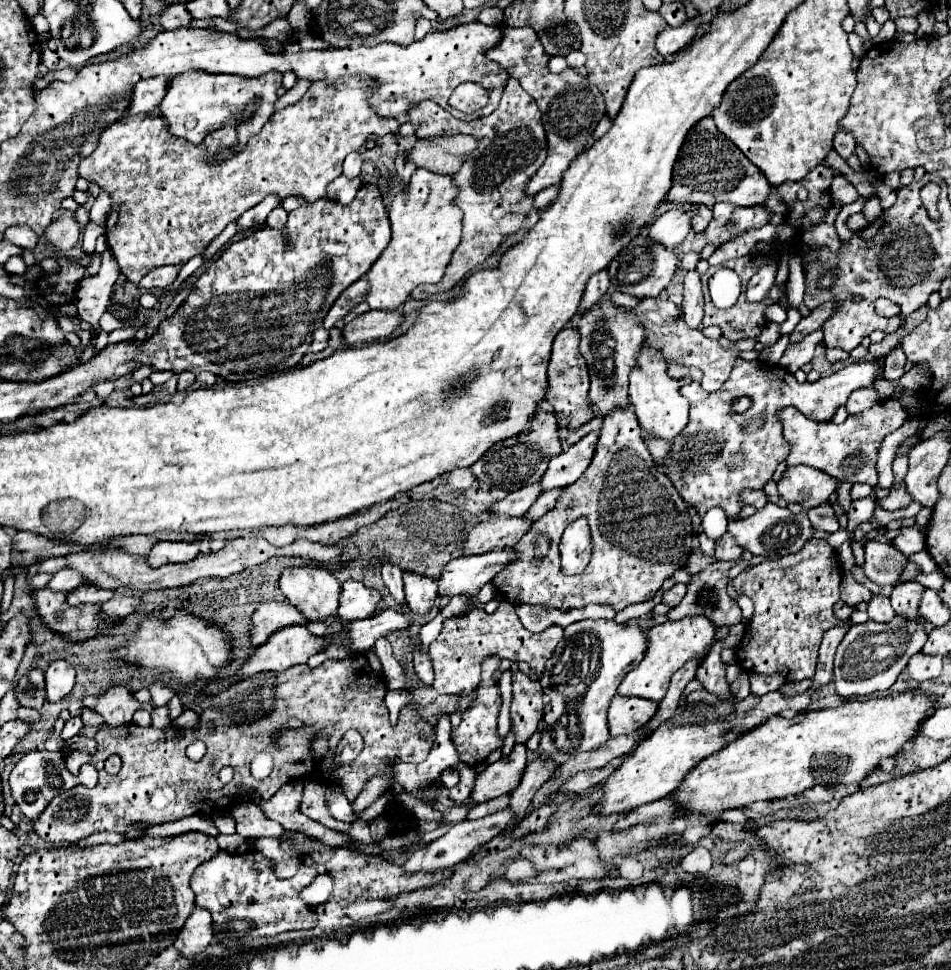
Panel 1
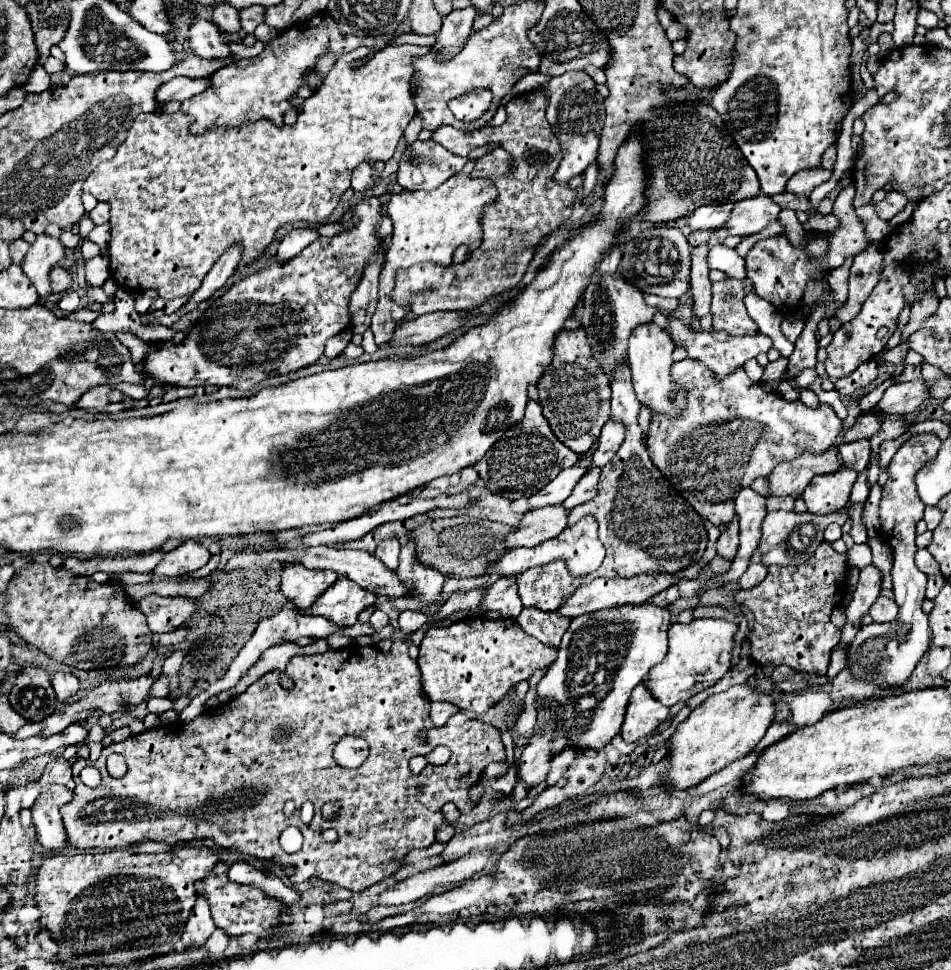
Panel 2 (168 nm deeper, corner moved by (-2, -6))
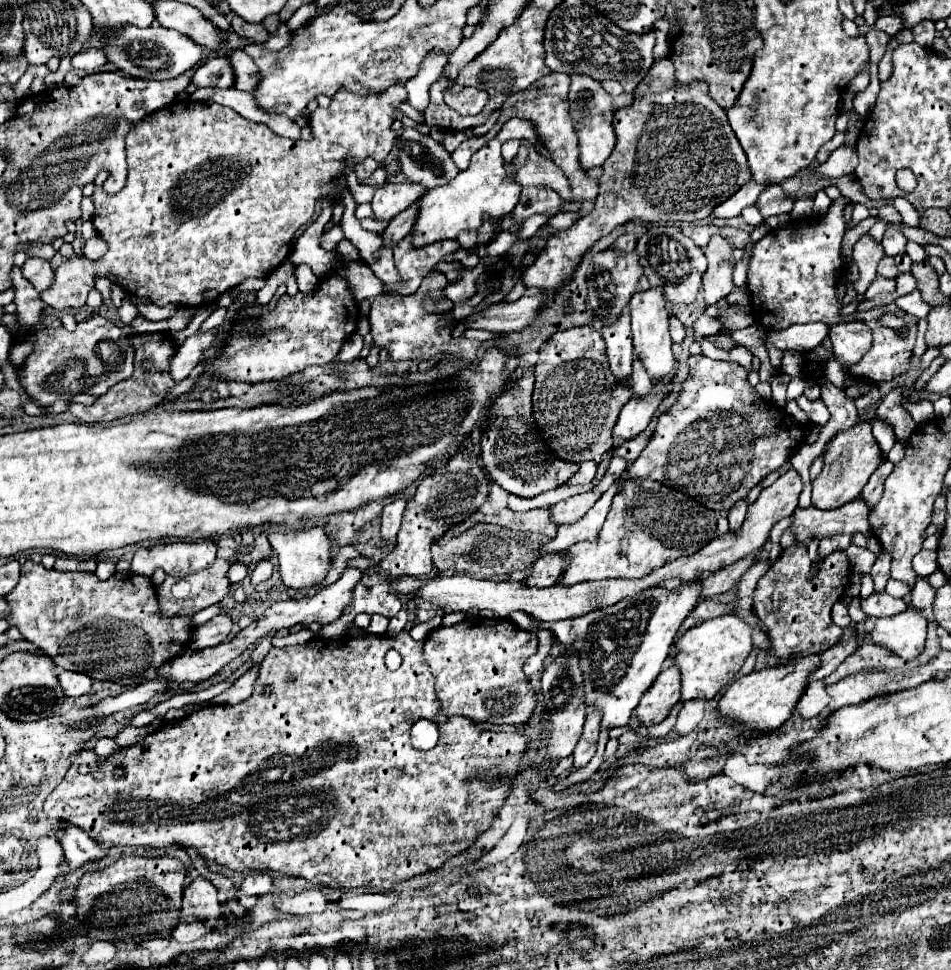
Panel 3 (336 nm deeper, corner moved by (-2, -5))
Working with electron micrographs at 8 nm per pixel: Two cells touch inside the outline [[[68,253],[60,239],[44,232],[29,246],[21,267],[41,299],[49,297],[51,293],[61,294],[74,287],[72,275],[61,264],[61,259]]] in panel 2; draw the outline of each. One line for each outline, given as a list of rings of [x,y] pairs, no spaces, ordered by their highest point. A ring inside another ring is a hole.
[[[44,232],[37,236],[36,241],[29,246],[27,254],[21,262],[21,267],[27,278],[35,286],[41,299],[51,295],[50,271],[57,264],[63,263],[61,259],[68,253],[67,247],[63,245],[60,239],[51,237]]]
[[[57,264],[55,268],[50,271],[52,293],[61,294],[67,291],[67,289],[74,287],[74,281],[71,276],[63,264]]]

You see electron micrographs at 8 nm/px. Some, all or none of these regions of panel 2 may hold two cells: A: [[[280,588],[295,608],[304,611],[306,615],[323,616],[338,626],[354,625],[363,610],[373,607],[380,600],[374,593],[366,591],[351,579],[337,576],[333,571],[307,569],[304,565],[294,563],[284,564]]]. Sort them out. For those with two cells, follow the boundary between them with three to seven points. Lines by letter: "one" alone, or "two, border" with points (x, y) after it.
A: two, border (338, 576), (324, 593), (304, 611)

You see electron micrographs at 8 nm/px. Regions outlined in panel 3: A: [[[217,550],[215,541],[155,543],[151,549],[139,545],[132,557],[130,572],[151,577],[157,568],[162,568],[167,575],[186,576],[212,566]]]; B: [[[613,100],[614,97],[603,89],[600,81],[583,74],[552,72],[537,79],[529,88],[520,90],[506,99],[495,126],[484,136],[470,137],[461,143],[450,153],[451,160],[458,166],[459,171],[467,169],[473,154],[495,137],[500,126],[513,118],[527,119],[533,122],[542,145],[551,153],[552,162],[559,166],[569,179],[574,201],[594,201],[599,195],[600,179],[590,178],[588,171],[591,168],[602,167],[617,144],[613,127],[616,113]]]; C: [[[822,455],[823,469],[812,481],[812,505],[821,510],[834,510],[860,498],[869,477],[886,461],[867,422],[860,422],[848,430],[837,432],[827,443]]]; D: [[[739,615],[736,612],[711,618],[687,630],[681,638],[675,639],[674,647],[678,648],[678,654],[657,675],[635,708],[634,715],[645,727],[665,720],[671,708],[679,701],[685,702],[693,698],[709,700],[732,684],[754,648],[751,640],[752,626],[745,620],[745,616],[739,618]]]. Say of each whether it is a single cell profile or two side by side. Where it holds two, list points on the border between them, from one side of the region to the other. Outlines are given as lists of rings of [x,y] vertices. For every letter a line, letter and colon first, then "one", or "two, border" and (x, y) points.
A: one
B: two, border (571, 75), (568, 90), (569, 113), (575, 125), (579, 162), (587, 171)
C: one
D: two, border (670, 663), (680, 671), (680, 700)

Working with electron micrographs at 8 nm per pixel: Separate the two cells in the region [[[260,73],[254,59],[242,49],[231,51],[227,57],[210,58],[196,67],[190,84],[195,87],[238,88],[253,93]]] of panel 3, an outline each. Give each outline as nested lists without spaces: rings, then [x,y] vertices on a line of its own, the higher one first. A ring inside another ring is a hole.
[[[242,49],[231,51],[227,56],[236,74],[234,87],[243,92],[253,93],[258,86],[260,73],[254,59]]]
[[[228,57],[210,58],[196,67],[190,84],[195,87],[234,88],[236,74]]]

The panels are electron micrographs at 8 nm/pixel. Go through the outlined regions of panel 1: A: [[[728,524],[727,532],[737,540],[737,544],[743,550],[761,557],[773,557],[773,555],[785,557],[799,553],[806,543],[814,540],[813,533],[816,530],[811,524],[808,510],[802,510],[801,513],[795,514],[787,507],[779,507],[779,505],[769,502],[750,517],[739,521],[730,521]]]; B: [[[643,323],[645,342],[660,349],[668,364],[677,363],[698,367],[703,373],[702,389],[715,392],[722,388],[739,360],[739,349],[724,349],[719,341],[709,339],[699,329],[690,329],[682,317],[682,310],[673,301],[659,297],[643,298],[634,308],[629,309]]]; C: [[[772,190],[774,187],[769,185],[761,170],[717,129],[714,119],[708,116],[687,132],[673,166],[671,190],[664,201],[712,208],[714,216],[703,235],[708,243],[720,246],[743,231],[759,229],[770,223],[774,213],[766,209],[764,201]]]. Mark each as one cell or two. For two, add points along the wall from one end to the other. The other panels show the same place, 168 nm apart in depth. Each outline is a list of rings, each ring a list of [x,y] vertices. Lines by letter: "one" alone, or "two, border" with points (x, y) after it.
A: one
B: one
C: two, border (763, 204), (756, 203), (742, 206), (719, 201), (713, 208)

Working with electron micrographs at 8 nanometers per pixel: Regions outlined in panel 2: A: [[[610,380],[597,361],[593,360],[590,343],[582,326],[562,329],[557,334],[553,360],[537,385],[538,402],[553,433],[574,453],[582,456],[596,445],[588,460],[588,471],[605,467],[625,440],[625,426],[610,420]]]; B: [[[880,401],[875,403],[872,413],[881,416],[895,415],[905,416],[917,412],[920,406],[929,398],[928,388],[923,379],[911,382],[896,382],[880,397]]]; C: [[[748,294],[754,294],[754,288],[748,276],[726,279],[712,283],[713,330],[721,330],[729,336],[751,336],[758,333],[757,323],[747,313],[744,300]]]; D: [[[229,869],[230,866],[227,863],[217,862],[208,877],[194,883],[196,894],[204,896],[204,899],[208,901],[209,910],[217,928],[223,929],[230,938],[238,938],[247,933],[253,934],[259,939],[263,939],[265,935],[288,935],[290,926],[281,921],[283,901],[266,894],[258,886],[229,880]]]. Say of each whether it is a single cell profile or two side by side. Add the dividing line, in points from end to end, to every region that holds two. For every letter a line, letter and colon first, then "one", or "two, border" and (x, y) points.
A: two, border (610, 420), (600, 429), (595, 444)
B: one
C: one
D: one

